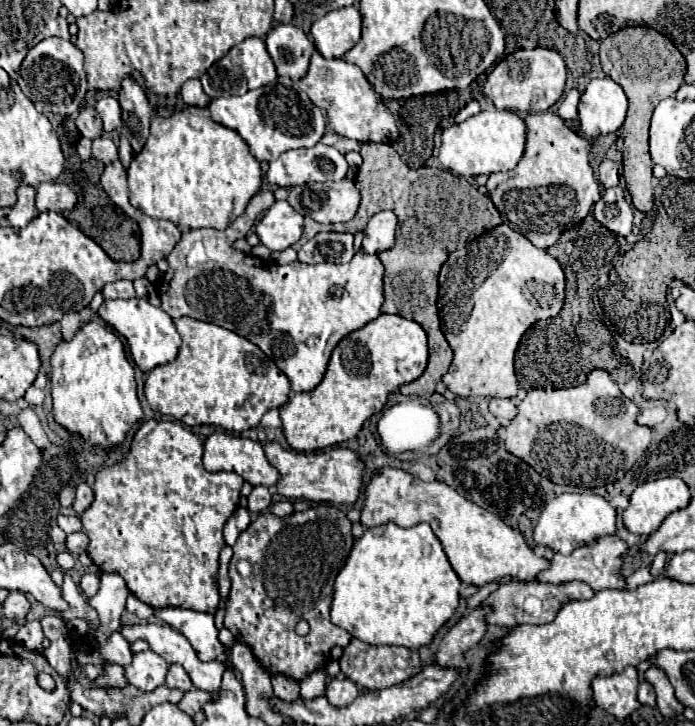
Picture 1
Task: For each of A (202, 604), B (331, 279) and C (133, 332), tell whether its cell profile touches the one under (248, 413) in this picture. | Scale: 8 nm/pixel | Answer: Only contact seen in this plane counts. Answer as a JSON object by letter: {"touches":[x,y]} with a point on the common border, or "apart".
{"A":{"touches":[177,422]},"B":{"touches":[246,339]},"C":{"touches":[178,349]}}

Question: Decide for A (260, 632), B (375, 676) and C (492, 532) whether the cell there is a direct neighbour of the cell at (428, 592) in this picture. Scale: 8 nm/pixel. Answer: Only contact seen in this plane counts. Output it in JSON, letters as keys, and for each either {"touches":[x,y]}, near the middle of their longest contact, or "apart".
{"A":{"touches":[333,591]},"B":{"touches":[383,645]},"C":{"touches":[432,533]}}

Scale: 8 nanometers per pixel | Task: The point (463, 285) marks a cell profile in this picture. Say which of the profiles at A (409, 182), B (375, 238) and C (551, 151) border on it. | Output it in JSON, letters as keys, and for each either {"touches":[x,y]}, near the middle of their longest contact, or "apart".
{"A":{"touches":[450,347]},"B":"apart","C":{"touches":[524,236]}}

